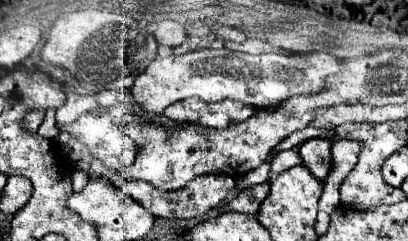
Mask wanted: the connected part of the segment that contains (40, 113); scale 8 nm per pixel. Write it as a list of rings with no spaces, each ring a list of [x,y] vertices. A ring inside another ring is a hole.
[[[30,110],[24,116],[24,120],[22,120],[22,130],[30,132],[30,134],[36,134],[38,128],[40,128],[40,124],[44,122],[44,114],[46,114],[44,110]]]

